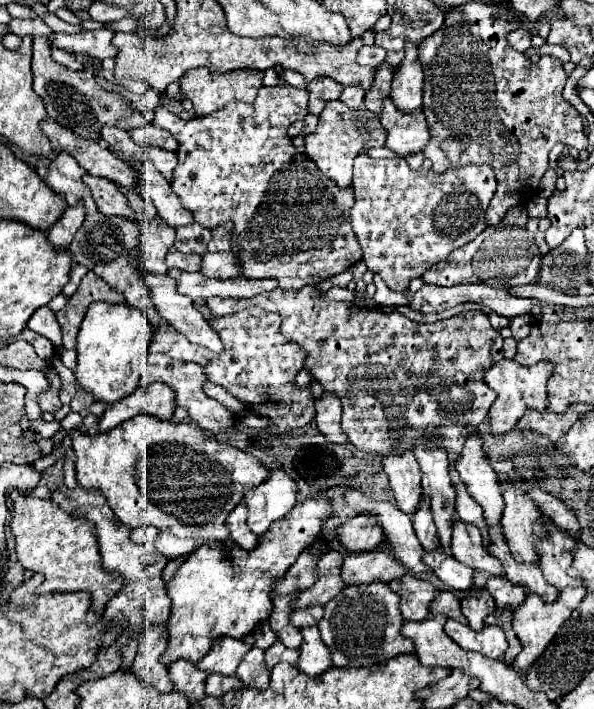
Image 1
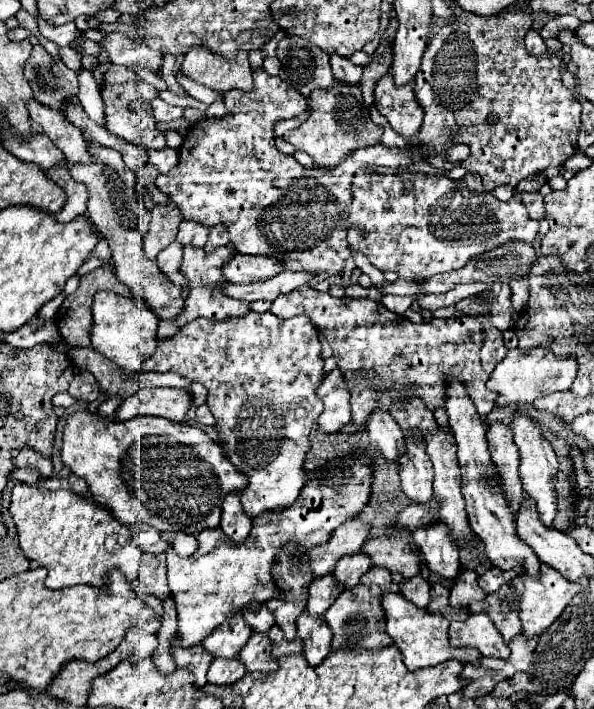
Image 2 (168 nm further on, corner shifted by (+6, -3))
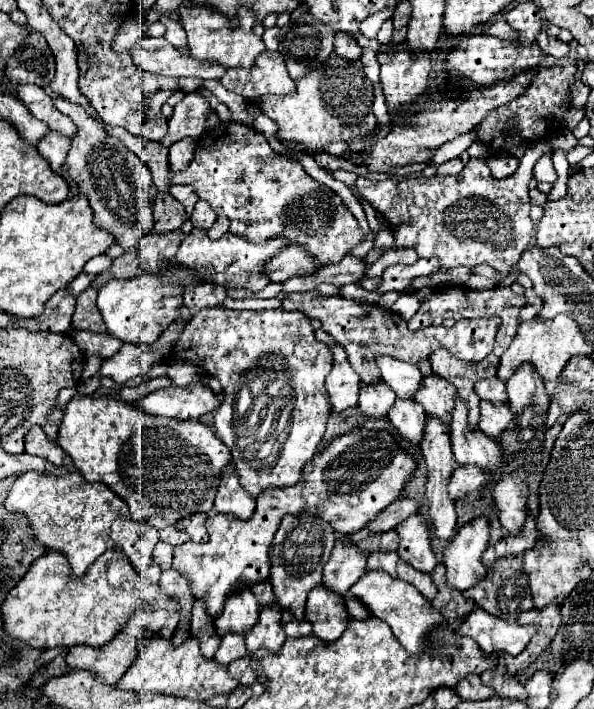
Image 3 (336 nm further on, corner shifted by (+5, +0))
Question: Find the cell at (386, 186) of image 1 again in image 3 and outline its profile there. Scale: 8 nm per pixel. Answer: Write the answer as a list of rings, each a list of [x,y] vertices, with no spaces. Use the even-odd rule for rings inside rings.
[[[546,140],[534,142],[520,158],[516,174],[506,180],[496,180],[484,158],[470,158],[458,176],[388,178],[380,182],[358,178],[356,188],[392,226],[398,248],[414,248],[420,258],[438,258],[442,270],[454,266],[474,268],[486,262],[498,272],[496,282],[500,284],[530,244],[534,222],[528,216],[528,182],[538,158],[550,150]]]

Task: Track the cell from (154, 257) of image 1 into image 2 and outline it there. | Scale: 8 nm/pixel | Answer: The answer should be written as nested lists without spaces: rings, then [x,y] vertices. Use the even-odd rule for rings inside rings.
[[[155,205],[151,211],[151,225],[143,239],[143,251],[147,259],[157,259],[157,255],[175,241],[177,227],[181,223],[179,209],[171,205]]]

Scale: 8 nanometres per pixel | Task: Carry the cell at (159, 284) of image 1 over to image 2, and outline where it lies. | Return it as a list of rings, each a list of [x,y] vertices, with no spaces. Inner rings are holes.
[[[91,145],[89,153],[95,157],[95,163],[91,165],[73,165],[69,169],[71,177],[75,181],[85,183],[89,199],[87,199],[87,213],[93,221],[93,225],[99,229],[99,233],[107,239],[111,257],[115,263],[115,273],[121,283],[125,283],[133,297],[145,301],[151,311],[159,317],[159,321],[173,321],[183,311],[183,295],[181,287],[171,283],[159,269],[157,261],[149,261],[143,255],[143,233],[147,233],[149,227],[149,211],[141,205],[135,183],[137,173],[131,171],[121,155],[115,149]]]

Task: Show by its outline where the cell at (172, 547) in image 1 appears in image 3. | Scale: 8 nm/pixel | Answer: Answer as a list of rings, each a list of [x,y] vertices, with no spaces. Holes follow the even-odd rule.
[[[198,512],[198,514],[190,516],[190,522],[186,526],[186,532],[190,534],[190,540],[194,540],[194,542],[206,542],[208,540],[208,532],[206,532],[204,522],[206,522],[206,512],[204,514]]]

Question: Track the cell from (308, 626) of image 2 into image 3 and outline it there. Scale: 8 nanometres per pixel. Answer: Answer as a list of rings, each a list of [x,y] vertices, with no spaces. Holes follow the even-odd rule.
[[[318,584],[308,596],[306,620],[314,628],[314,636],[324,642],[334,642],[342,636],[348,626],[346,616],[346,598],[344,594],[330,592],[324,584]]]

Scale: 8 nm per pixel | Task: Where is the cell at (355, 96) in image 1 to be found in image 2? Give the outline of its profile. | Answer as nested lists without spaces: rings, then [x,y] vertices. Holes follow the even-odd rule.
[[[333,55],[333,57],[331,57],[331,69],[333,69],[335,79],[337,79],[337,81],[341,81],[341,83],[351,83],[351,85],[357,85],[357,83],[361,81],[363,67],[353,65],[347,57]]]

